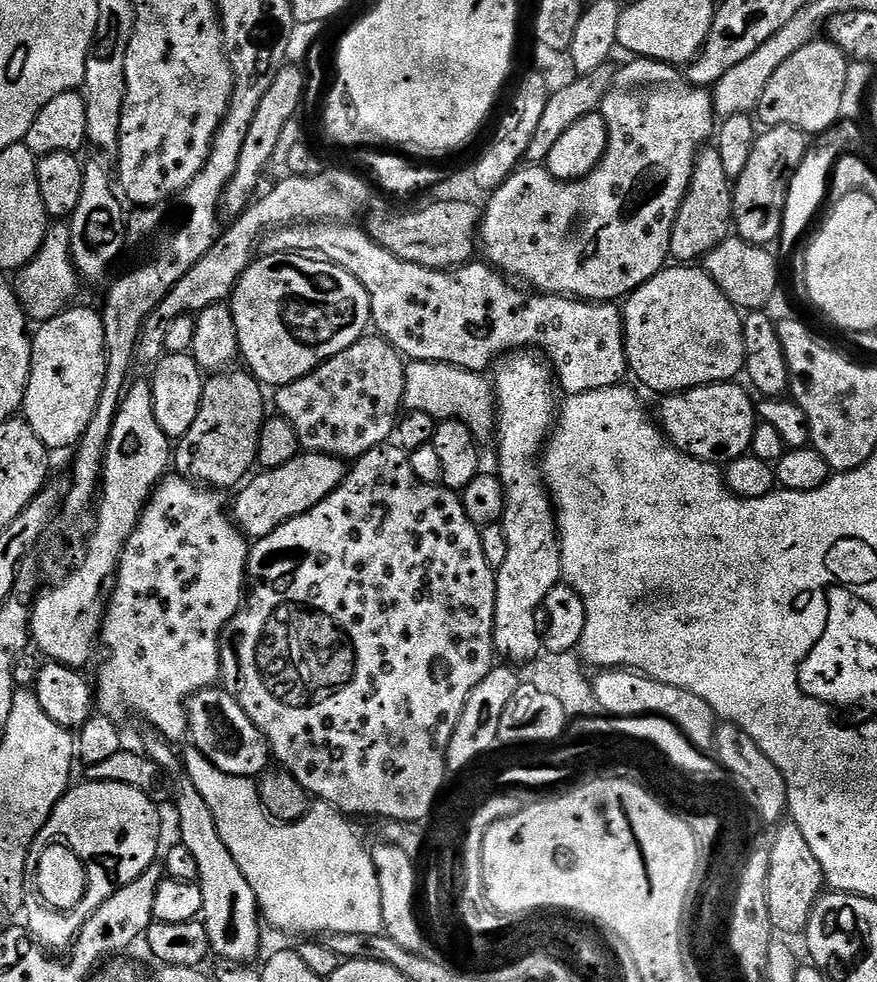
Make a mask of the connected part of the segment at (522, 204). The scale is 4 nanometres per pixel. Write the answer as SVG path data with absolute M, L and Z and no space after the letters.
M643 58L629 59L629 64L617 71L616 82L606 94L598 109L608 127L608 149L602 162L580 180L556 180L548 173L544 166L521 166L516 173L487 197L488 205L483 205L480 221L479 243L482 245L482 256L491 267L501 274L515 278L521 285L538 292L547 292L550 296L571 296L578 300L593 302L620 302L632 295L650 278L664 271L670 260L670 234L676 221L676 211L688 193L690 180L694 174L696 155L713 139L718 128L716 107L712 101L712 93L707 88L695 88L687 78L680 76L675 67L662 64L659 60L645 60Z

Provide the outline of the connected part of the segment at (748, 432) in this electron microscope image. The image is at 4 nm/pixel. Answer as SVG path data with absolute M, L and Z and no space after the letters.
M736 382L707 384L705 388L665 395L661 399L664 401L660 404L658 422L672 444L694 458L709 460L717 466L749 455L758 423L758 408L748 397L749 389L738 385Z

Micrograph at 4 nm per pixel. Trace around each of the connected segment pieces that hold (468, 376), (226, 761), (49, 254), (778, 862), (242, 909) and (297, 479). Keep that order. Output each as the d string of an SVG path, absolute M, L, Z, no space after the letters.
M413 360L404 370L404 408L409 412L430 414L437 422L461 420L475 434L477 441L491 441L498 427L494 384L487 375L468 372L453 364L435 364Z
M223 687L203 688L193 694L188 702L188 736L196 749L226 774L259 778L270 767L267 738L250 722L250 714L246 714Z
M64 222L53 223L38 254L34 254L34 258L27 266L19 269L14 280L16 294L29 321L43 322L63 312L73 303L72 295L76 292L76 284L78 285L78 277L76 266L72 261L71 227Z
M784 822L775 829L776 841L770 844L770 878L766 882L766 902L770 905L770 922L777 933L785 937L795 932L803 933L816 901L825 891L824 875L806 843L802 830L791 822Z
M180 778L174 784L174 800L176 796L176 820L180 823L179 843L190 850L190 855L196 859L198 865L198 883L202 890L202 910L200 916L205 926L206 934L209 936L211 955L218 957L221 961L231 964L251 965L255 956L260 952L260 924L262 928L262 917L260 907L256 901L254 890L250 890L250 882L246 882L246 874L238 870L238 862L226 850L226 842L218 834L218 826L214 822L214 814L210 814L210 806L198 794L198 790L187 778Z
M301 451L300 455L290 458L290 462L282 466L257 471L235 493L237 496L234 519L237 528L245 537L257 541L278 530L278 526L290 522L290 518L298 518L298 514L306 514L306 510L318 506L318 502L322 502L331 492L340 488L346 475L346 464L345 468L344 464L345 461L339 456Z

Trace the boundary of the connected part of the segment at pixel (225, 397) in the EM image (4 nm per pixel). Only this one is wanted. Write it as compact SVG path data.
M221 370L205 379L198 418L174 448L175 471L213 490L235 489L257 467L260 431L266 419L265 389L260 381L247 370L232 371Z

